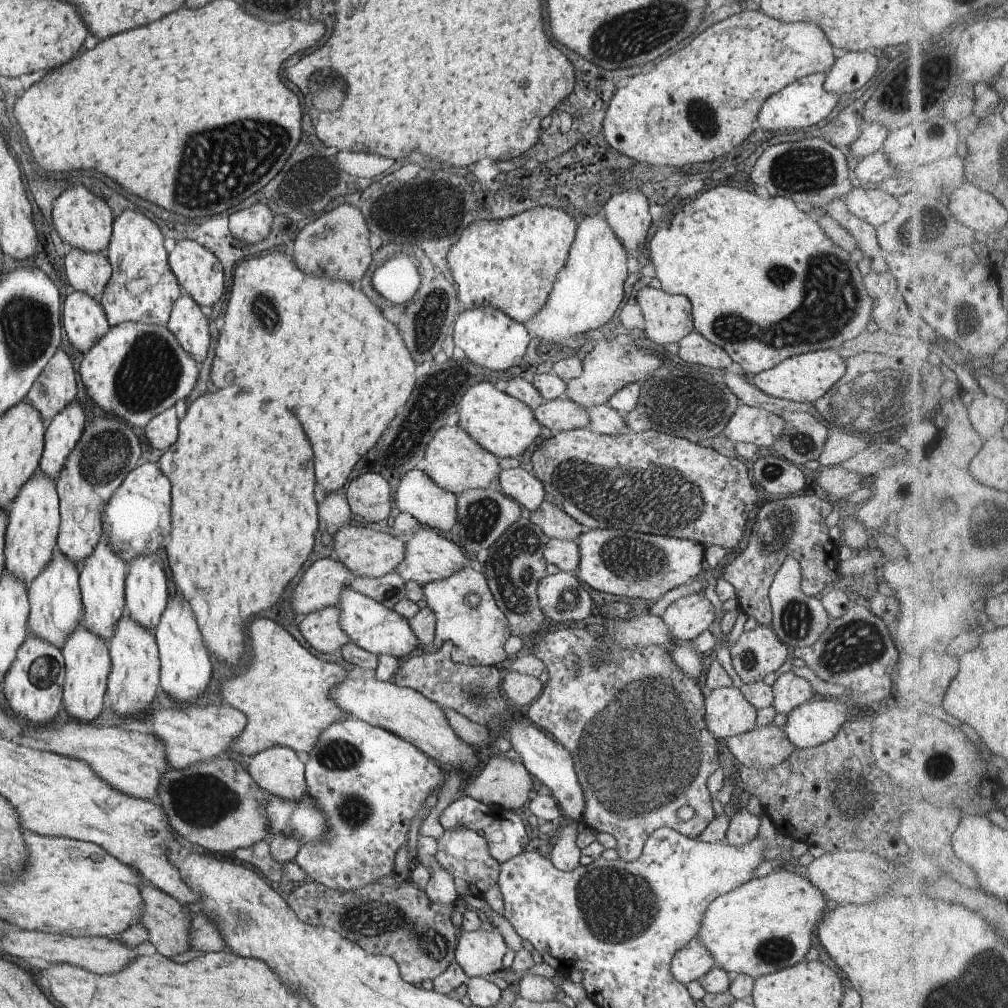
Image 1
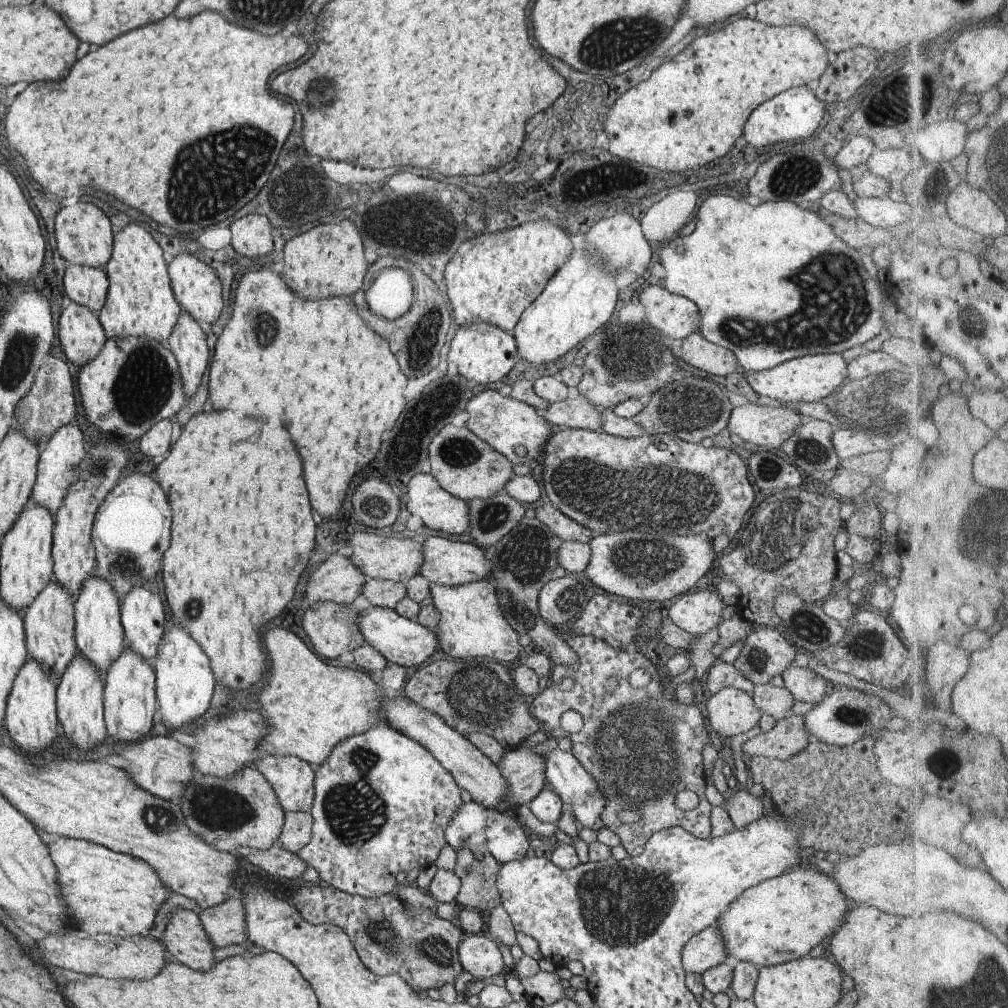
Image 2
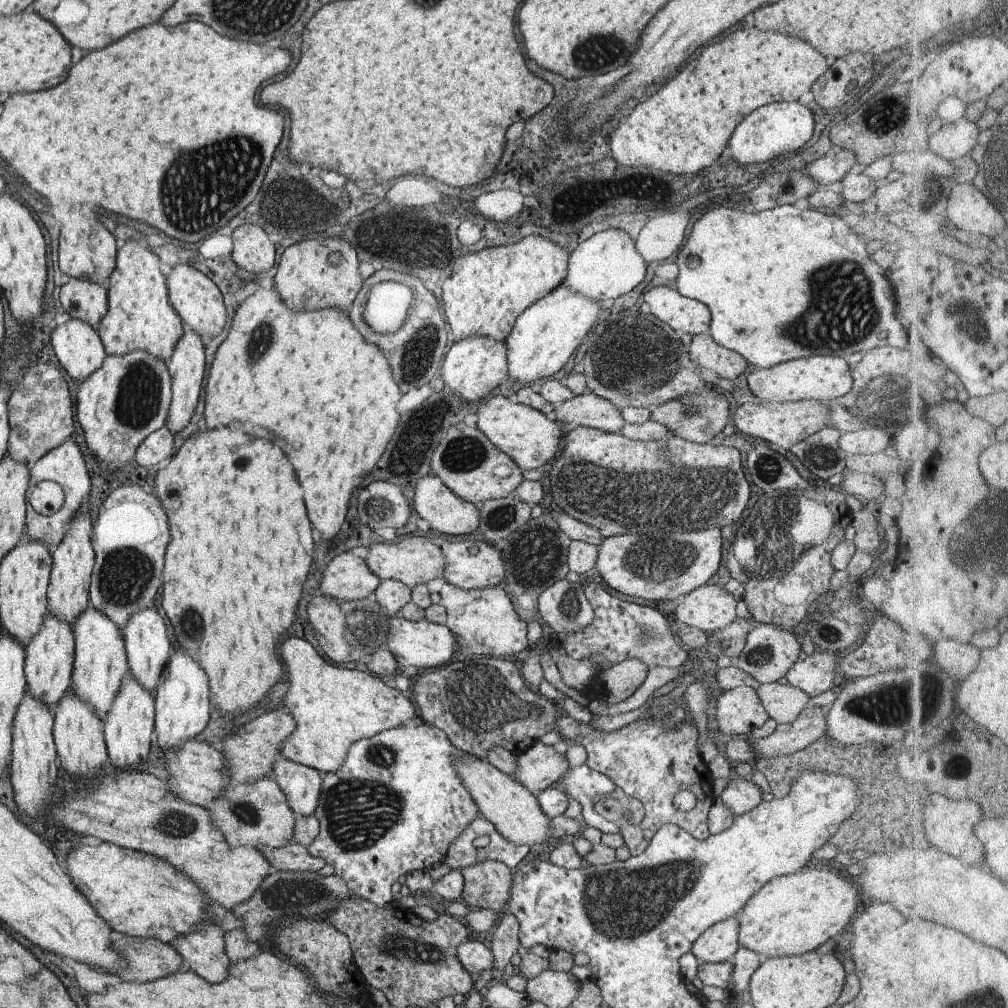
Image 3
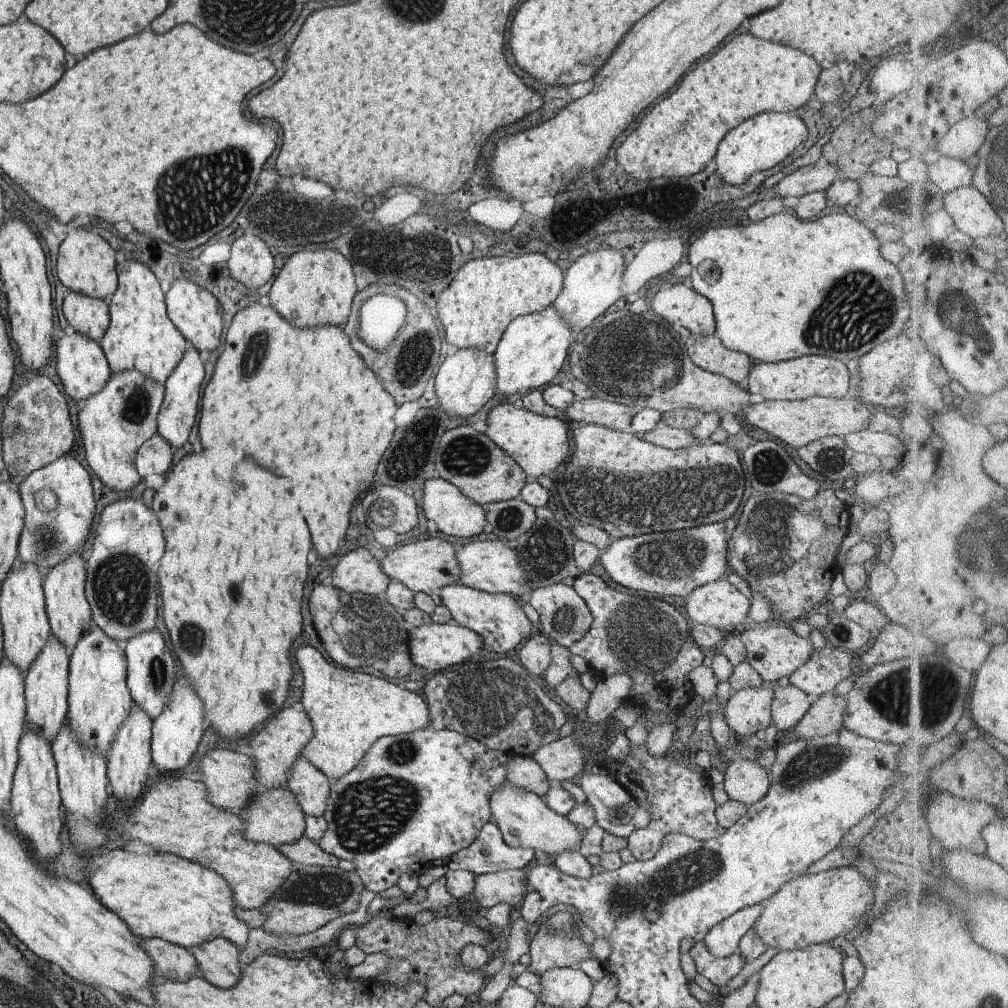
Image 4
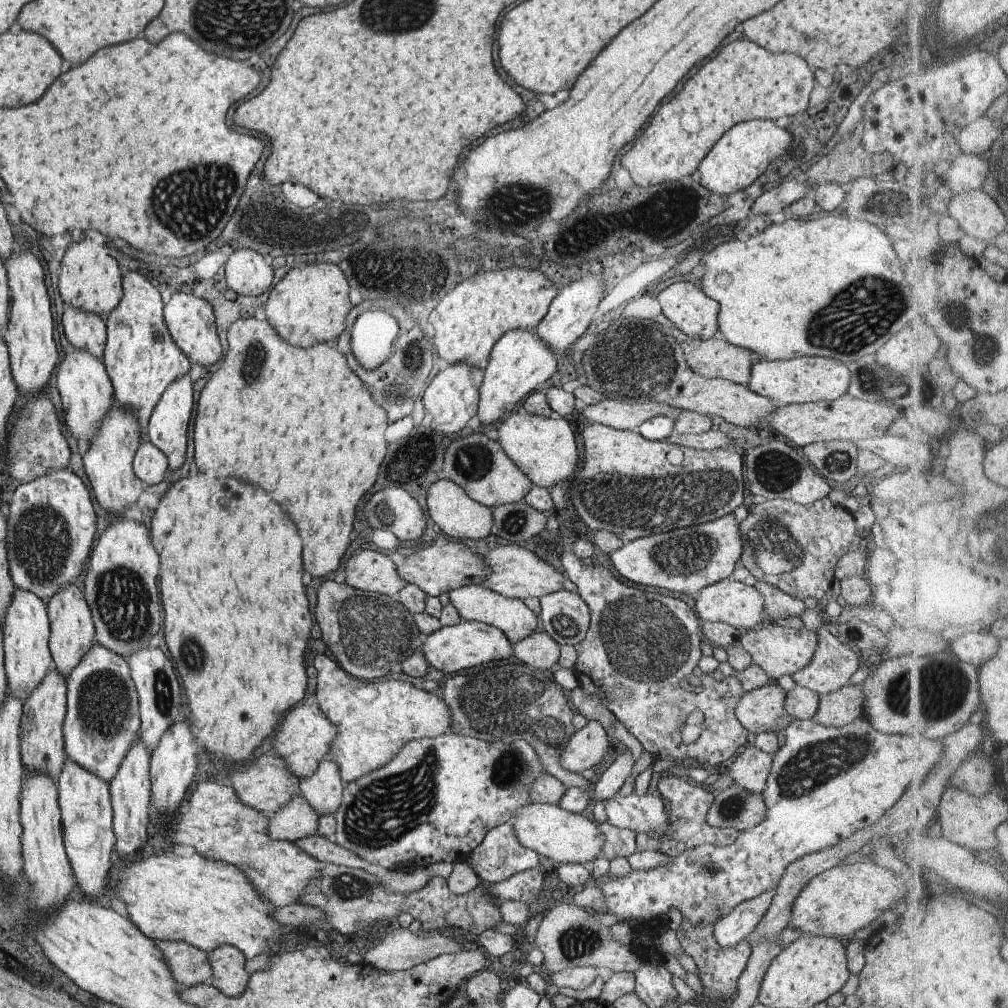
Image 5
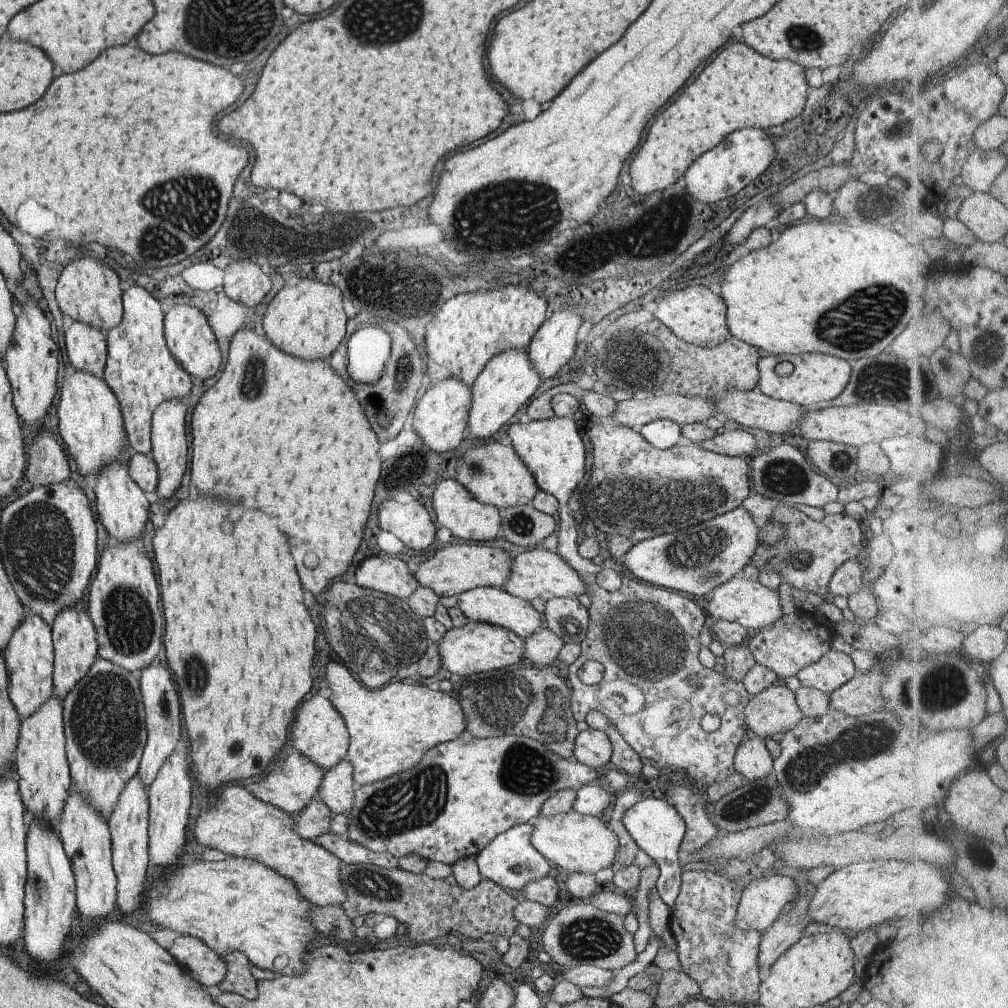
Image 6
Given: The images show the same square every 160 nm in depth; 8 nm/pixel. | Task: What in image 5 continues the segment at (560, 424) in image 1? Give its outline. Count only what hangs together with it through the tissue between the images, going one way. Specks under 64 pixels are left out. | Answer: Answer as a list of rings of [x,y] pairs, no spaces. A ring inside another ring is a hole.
[[[601,399],[597,404],[583,408],[587,423],[599,423],[614,429],[633,430],[647,419],[671,412],[673,407],[657,401],[640,400],[619,402],[619,400]]]

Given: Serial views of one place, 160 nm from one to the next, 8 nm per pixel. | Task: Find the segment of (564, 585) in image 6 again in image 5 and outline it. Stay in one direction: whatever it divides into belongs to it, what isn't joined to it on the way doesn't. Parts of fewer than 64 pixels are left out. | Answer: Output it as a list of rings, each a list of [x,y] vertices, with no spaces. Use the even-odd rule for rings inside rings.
[[[510,543],[504,546],[495,546],[485,552],[481,558],[488,566],[488,575],[481,585],[502,597],[509,597],[523,601],[528,596],[537,598],[557,592],[563,589],[563,570],[556,569],[551,564],[543,562],[534,552],[528,551],[525,546],[518,543]]]

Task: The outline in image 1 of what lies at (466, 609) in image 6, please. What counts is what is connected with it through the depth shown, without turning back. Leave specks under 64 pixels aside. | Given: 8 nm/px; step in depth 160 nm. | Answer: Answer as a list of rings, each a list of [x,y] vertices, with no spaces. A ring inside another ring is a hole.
[[[469,564],[446,579],[425,583],[421,587],[426,606],[434,614],[433,646],[437,649],[447,646],[448,657],[454,663],[483,666],[499,664],[511,658],[503,650],[505,640],[511,635],[506,616],[497,608],[484,573],[478,566]],[[471,594],[479,596],[479,603],[475,607],[467,603],[467,596]]]

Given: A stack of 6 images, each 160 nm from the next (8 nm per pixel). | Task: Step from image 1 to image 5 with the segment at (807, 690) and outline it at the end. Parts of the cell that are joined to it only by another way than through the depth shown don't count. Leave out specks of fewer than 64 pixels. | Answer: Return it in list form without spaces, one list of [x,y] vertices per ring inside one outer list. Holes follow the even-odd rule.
[[[755,581],[752,584],[755,590],[763,597],[763,610],[766,620],[771,621],[779,617],[797,616],[802,613],[803,601],[799,598],[790,597],[789,594],[781,592],[773,585],[765,584],[763,581]],[[826,622],[817,627],[814,632],[816,634],[816,645],[810,661],[790,677],[796,685],[811,689],[820,696],[845,685],[849,680],[849,676],[859,666],[857,665],[857,654],[837,640],[834,632],[830,631],[830,627],[826,625]]]

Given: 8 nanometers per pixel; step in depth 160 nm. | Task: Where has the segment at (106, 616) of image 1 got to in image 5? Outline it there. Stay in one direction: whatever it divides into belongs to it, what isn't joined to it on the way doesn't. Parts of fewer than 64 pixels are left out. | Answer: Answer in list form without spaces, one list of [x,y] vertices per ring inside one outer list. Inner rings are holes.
[[[94,642],[74,670],[66,676],[66,683],[67,710],[63,740],[66,745],[67,758],[78,764],[79,768],[90,772],[108,784],[117,772],[126,752],[138,739],[138,730],[140,729],[138,696],[130,677],[128,664],[122,656],[116,655]]]

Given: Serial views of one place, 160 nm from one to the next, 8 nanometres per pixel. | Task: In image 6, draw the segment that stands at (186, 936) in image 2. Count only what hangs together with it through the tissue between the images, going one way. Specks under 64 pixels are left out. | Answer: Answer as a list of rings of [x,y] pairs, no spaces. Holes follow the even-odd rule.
[[[233,951],[222,957],[226,964],[223,980],[217,985],[223,993],[235,993],[253,1000],[257,996],[256,981],[249,971],[251,966],[241,951]]]

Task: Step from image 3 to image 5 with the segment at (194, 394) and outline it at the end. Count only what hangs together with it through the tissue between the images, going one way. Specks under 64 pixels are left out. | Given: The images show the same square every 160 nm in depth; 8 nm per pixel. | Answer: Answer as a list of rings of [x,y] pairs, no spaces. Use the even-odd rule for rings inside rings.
[[[188,372],[181,378],[174,380],[166,386],[161,393],[159,400],[150,411],[148,423],[146,426],[148,436],[147,442],[151,443],[159,452],[163,453],[166,458],[167,472],[179,468],[185,460],[185,450],[187,450],[187,426],[189,426],[189,418],[191,418],[191,408],[193,408],[193,388],[191,380],[189,380]]]

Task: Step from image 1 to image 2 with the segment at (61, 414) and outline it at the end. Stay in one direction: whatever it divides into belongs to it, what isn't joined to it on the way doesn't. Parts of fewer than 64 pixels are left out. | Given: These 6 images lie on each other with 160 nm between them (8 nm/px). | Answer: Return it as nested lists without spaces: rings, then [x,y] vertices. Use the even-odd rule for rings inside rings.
[[[75,422],[59,427],[47,442],[42,444],[39,453],[38,476],[31,491],[31,501],[37,506],[47,509],[53,517],[62,506],[64,497],[67,496],[68,488],[76,481],[76,468],[86,452],[83,451],[81,433]]]

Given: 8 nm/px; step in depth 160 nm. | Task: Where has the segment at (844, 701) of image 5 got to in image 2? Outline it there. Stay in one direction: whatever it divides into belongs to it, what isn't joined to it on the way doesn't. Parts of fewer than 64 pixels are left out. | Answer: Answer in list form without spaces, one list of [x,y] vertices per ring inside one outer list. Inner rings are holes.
[[[791,715],[777,720],[768,731],[747,739],[741,745],[741,750],[747,756],[787,760],[802,751],[810,739],[803,716]]]

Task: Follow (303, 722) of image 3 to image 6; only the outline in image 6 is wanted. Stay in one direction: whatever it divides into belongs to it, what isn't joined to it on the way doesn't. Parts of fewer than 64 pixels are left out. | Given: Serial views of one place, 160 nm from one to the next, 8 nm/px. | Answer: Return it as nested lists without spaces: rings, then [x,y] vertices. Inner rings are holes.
[[[327,664],[325,672],[331,695],[328,701],[342,716],[350,741],[345,758],[353,767],[356,786],[368,785],[413,768],[426,750],[453,740],[466,728],[454,693],[433,691],[424,685],[403,684],[398,678],[371,690],[344,666]]]

